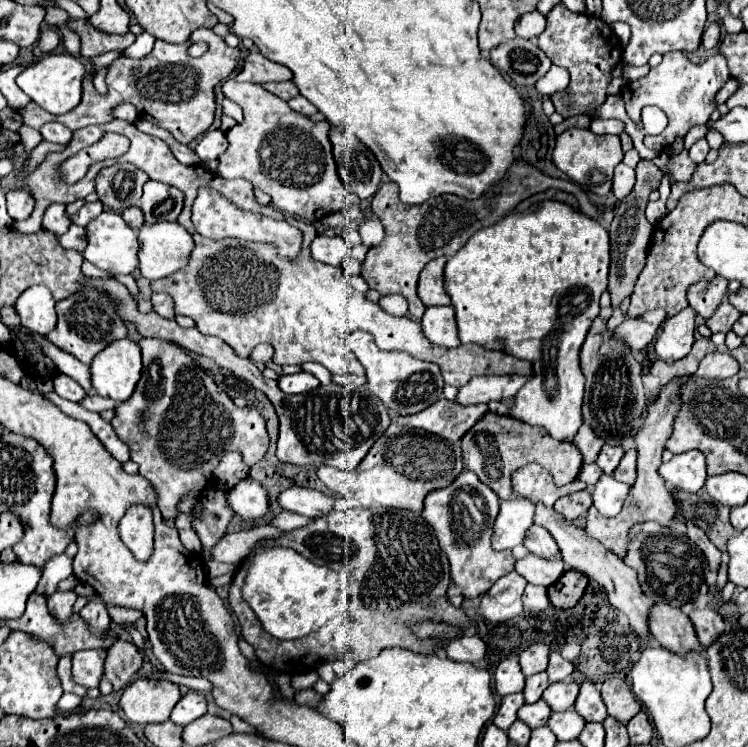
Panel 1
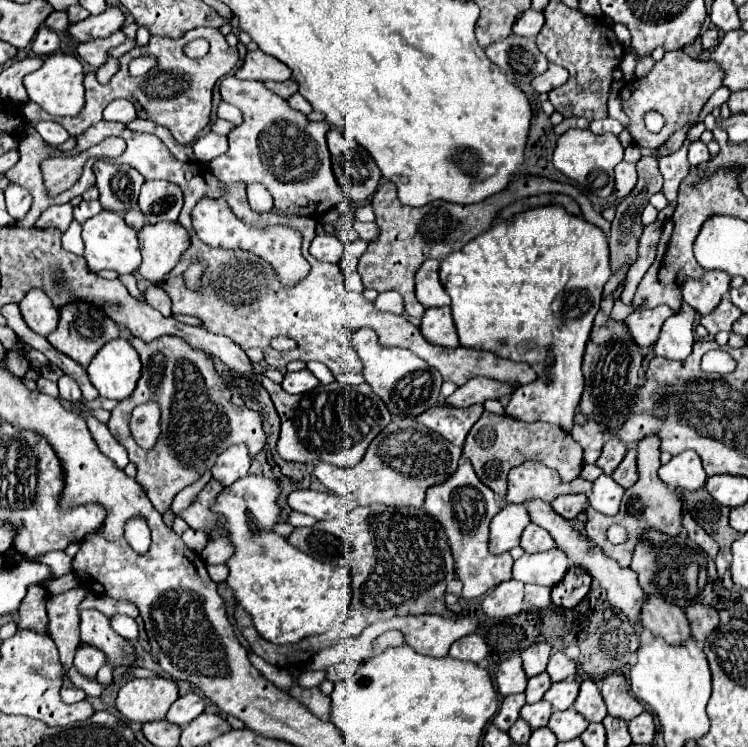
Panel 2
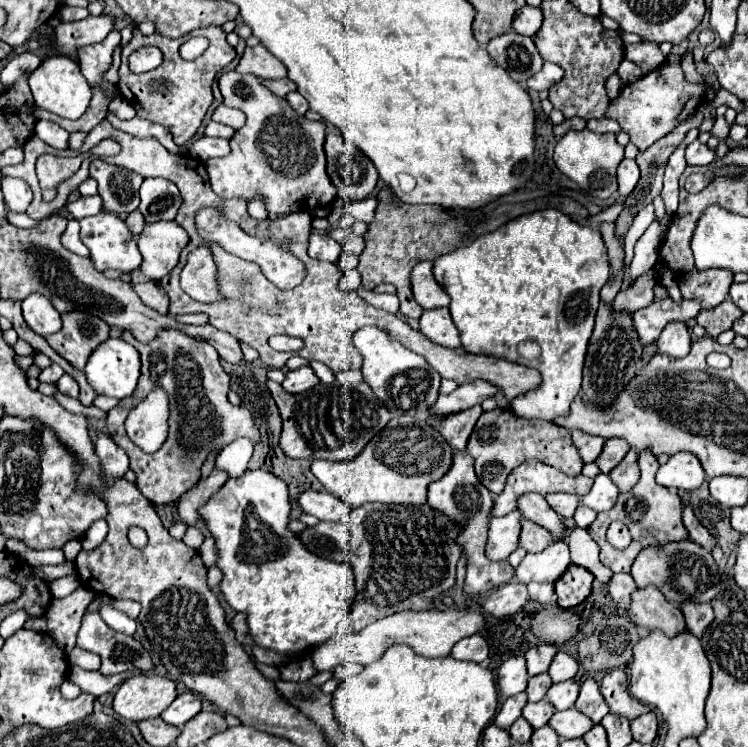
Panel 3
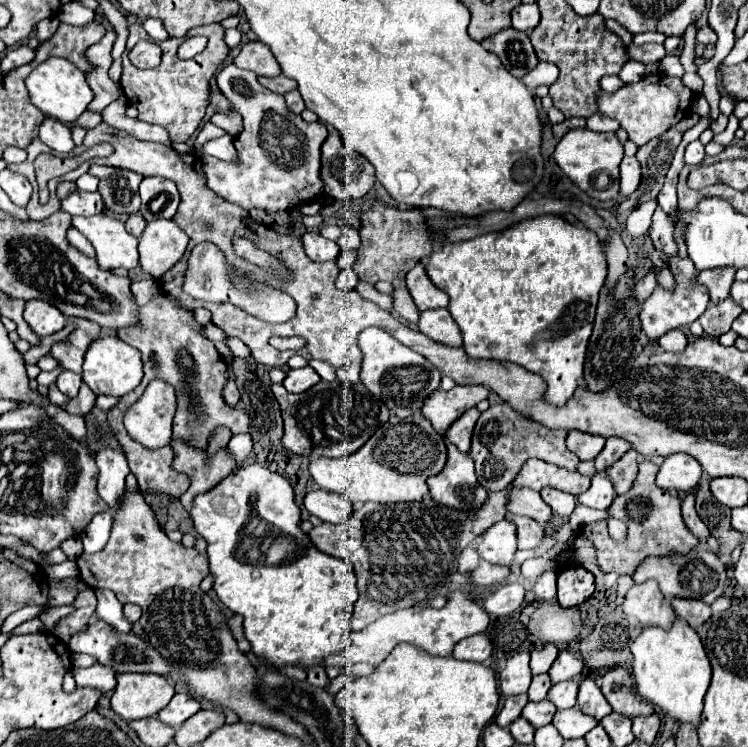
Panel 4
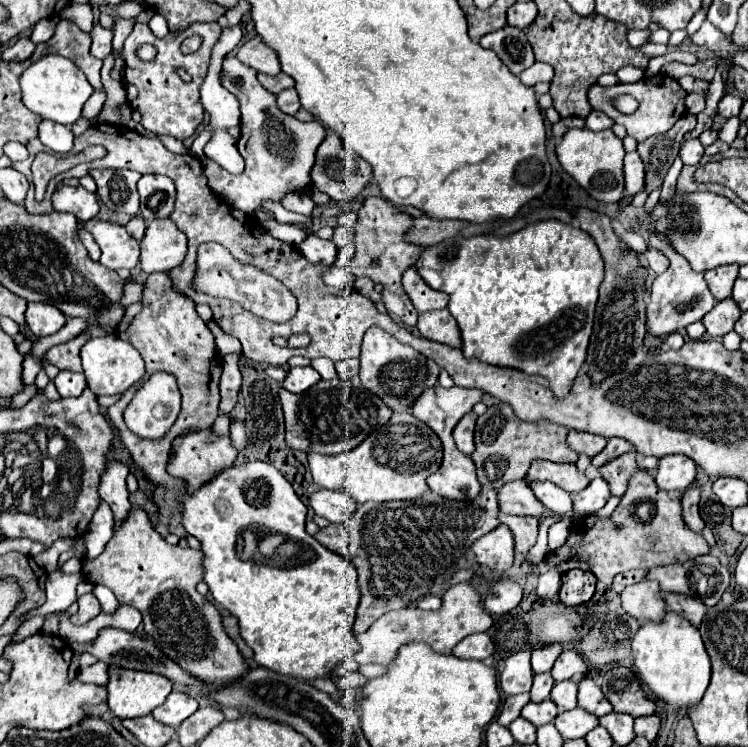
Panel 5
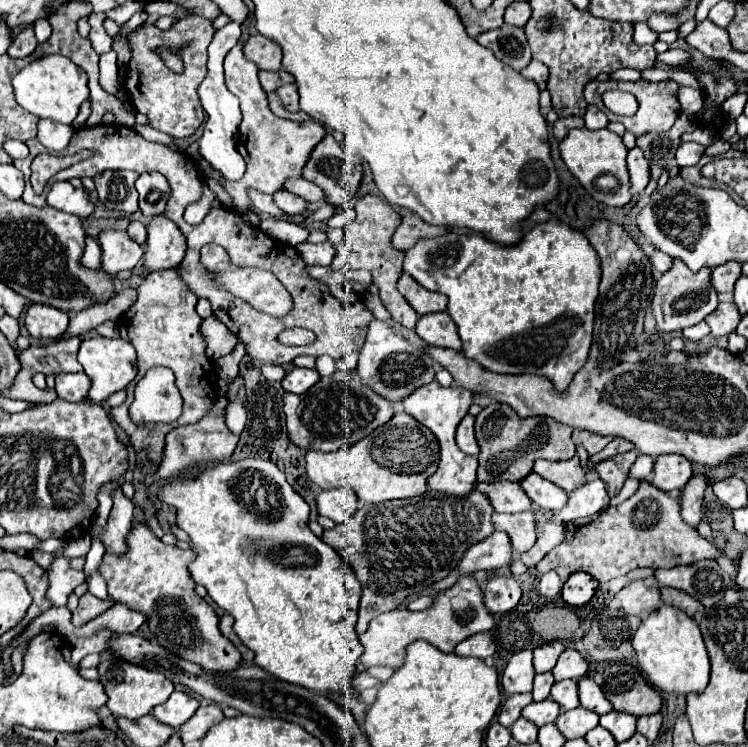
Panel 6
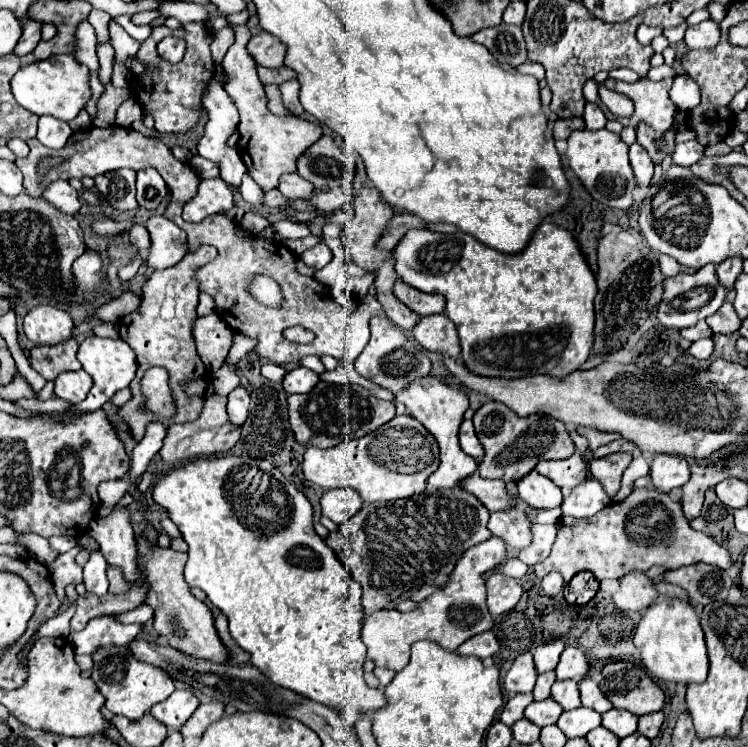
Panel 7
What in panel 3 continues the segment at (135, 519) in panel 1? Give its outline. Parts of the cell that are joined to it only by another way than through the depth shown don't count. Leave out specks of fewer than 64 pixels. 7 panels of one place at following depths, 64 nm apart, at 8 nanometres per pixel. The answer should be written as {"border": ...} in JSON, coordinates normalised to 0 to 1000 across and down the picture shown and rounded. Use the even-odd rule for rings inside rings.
{"border":[[[176,704],[176,707],[171,710],[171,723],[178,731],[186,735],[190,735],[198,728],[198,718],[195,718],[195,712],[193,712],[187,704]]]}

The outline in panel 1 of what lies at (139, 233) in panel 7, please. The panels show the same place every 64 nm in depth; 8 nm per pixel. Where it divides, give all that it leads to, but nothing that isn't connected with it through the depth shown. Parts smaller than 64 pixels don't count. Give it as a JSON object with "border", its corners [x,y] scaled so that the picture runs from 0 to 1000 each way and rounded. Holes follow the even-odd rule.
{"border":[[[184,276],[168,278],[168,281],[163,284],[163,292],[166,292],[168,300],[171,300],[174,305],[179,305],[179,308],[184,308],[184,305],[193,300],[193,286],[190,286],[190,281],[187,281]]]}

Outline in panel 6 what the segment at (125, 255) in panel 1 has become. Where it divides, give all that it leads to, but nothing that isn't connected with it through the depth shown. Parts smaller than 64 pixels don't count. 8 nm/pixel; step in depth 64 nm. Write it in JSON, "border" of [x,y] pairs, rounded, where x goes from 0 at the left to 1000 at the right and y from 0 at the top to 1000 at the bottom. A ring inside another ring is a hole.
{"border":[[[136,308],[131,313],[131,324],[136,329],[136,359],[147,367],[182,356],[193,340],[190,329],[166,308]]]}

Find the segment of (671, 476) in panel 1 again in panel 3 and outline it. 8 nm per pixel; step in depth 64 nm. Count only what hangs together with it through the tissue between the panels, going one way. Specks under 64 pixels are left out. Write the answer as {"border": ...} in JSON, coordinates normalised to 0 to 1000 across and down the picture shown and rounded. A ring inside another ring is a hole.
{"border":[[[912,605],[896,610],[896,616],[882,624],[877,645],[890,653],[930,656],[941,645],[941,629],[925,605]]]}

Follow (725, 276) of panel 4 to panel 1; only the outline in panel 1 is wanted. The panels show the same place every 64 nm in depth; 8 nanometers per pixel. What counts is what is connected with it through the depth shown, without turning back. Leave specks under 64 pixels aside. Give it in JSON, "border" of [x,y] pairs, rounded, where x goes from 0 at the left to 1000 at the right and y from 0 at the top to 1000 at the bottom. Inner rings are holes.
{"border":[[[957,369],[952,378],[939,375],[925,386],[920,386],[920,404],[941,428],[947,428],[963,410],[971,394],[971,383],[973,383],[973,375],[968,375],[965,369]]]}

